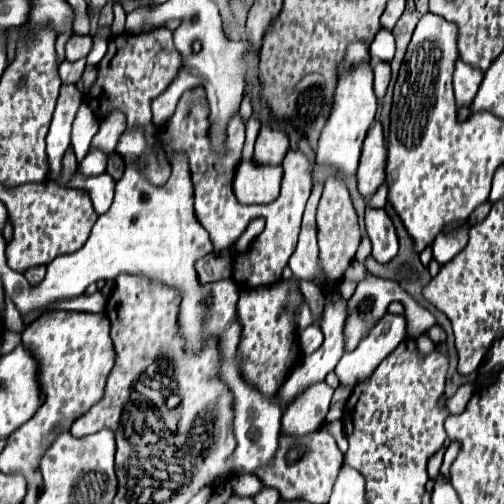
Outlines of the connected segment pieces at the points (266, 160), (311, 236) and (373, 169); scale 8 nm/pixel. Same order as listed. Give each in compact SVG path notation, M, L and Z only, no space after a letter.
M263 127L255 143L253 161L257 165L281 165L287 149L289 149L289 137L285 131Z
M317 179L311 191L311 197L307 201L307 209L303 215L303 225L301 225L301 233L299 233L299 243L295 253L289 259L289 267L293 269L293 275L297 279L307 279L311 281L317 275L317 257L319 257L319 249L317 249L317 229L315 229L315 211L317 211L317 203L323 191L323 179Z
M377 121L367 133L359 169L357 169L357 189L363 199L371 199L379 189L379 185L385 181L385 175L383 175L385 159L387 159L387 149L383 139L383 129L381 129L381 123Z

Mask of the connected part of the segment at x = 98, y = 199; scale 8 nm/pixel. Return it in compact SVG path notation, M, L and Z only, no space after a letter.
M75 173L67 185L69 189L81 189L85 193L89 193L91 201L93 201L93 209L103 215L107 213L107 209L111 207L113 203L113 195L115 195L115 181L103 173L99 177L83 177L81 173Z

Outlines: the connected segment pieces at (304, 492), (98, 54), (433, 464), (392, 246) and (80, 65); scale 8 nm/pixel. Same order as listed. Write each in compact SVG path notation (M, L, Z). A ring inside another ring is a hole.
M327 425L309 435L309 439L293 439L279 436L279 446L275 453L275 463L269 467L259 467L257 477L265 487L275 487L279 495L287 495L287 499L305 499L305 501L329 501L339 469L343 467L343 453L339 451L333 435L327 431ZM291 447L305 447L305 457L301 461L288 465L286 454Z
M95 35L93 37L93 49L89 51L89 55L87 55L87 63L89 65L93 65L93 67L97 67L99 65L99 61L105 57L105 53L107 53L107 43L109 43L109 39L111 39L111 35Z
M442 447L433 457L431 457L427 464L427 472L430 479L436 480L439 474L440 467L443 463L444 453L446 451L445 447Z
M367 209L365 225L367 225L367 235L373 243L373 253L371 253L373 259L377 263L389 263L399 249L393 221L383 209Z
M63 61L59 65L60 79L63 83L77 83L81 79L83 69L85 69L85 61L75 61L75 63Z

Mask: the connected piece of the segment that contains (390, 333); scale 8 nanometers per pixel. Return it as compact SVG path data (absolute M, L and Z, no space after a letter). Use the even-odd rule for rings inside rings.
M387 313L371 331L369 335L359 343L359 347L351 353L345 353L335 367L335 373L339 381L347 387L355 387L375 367L391 353L395 347L405 339L405 315L391 315Z

